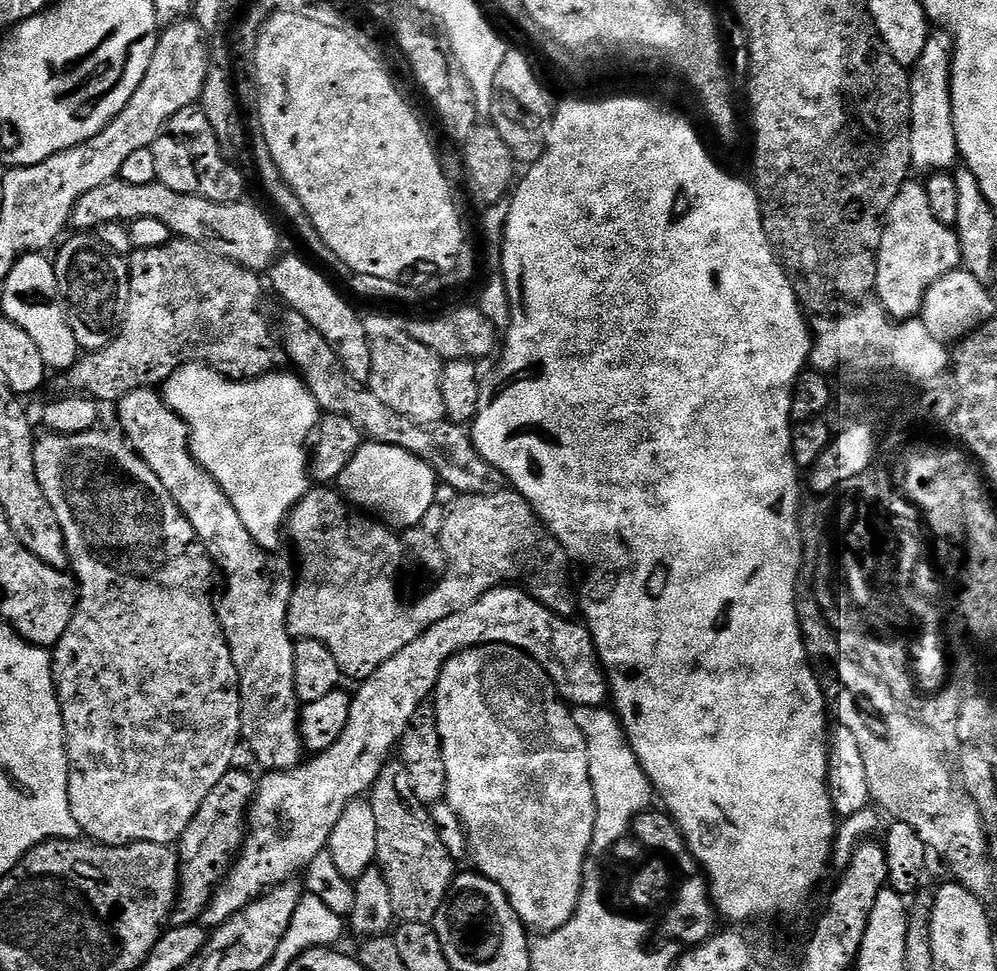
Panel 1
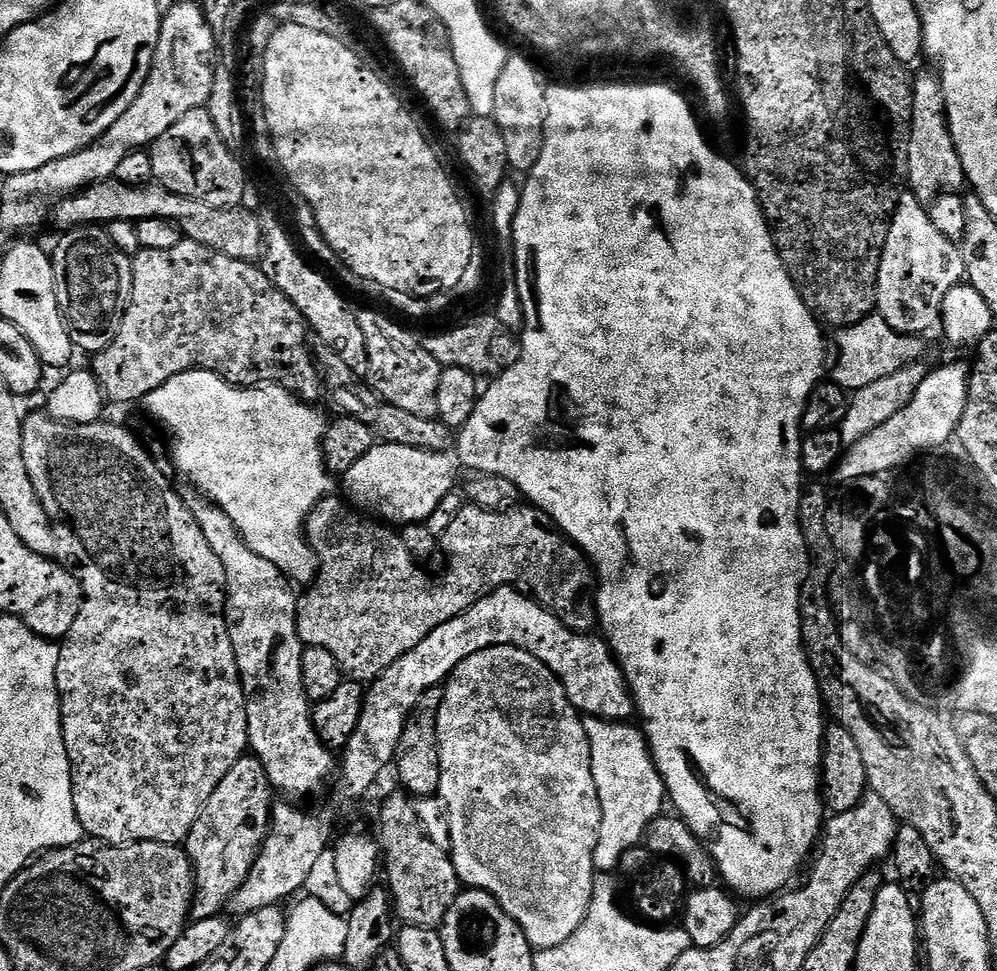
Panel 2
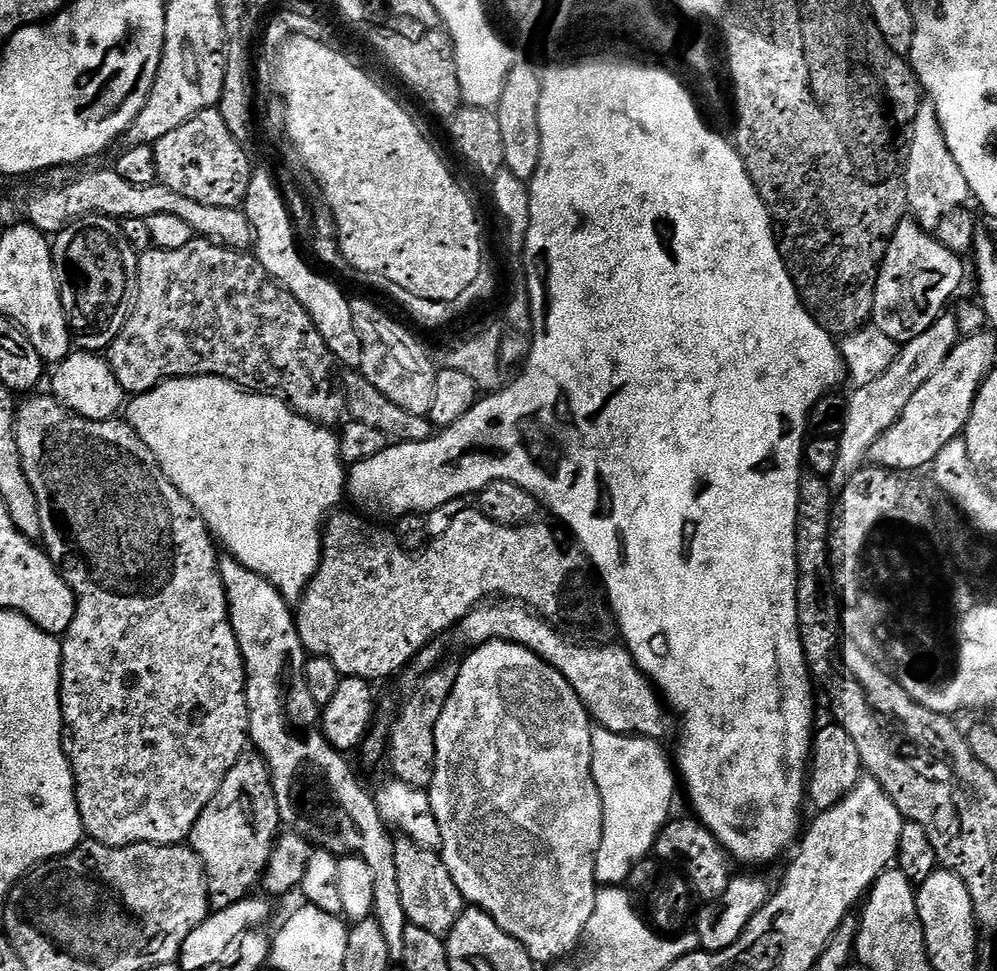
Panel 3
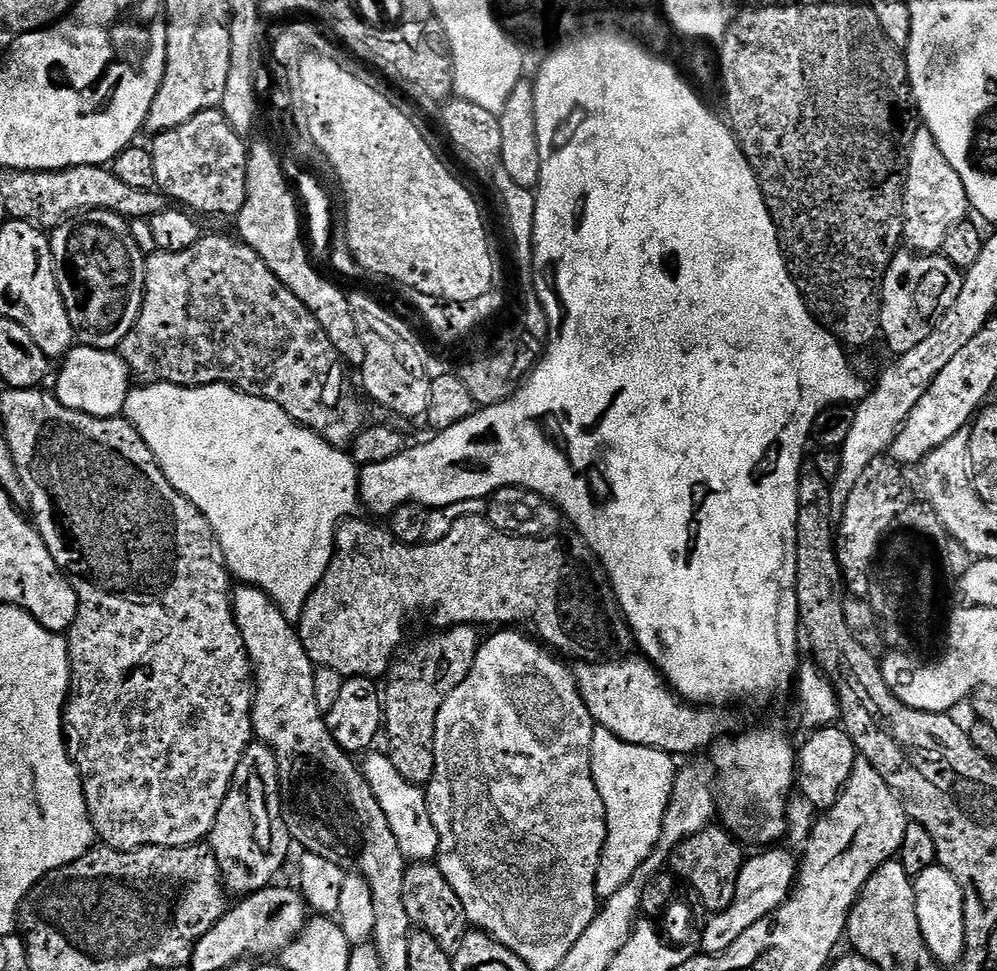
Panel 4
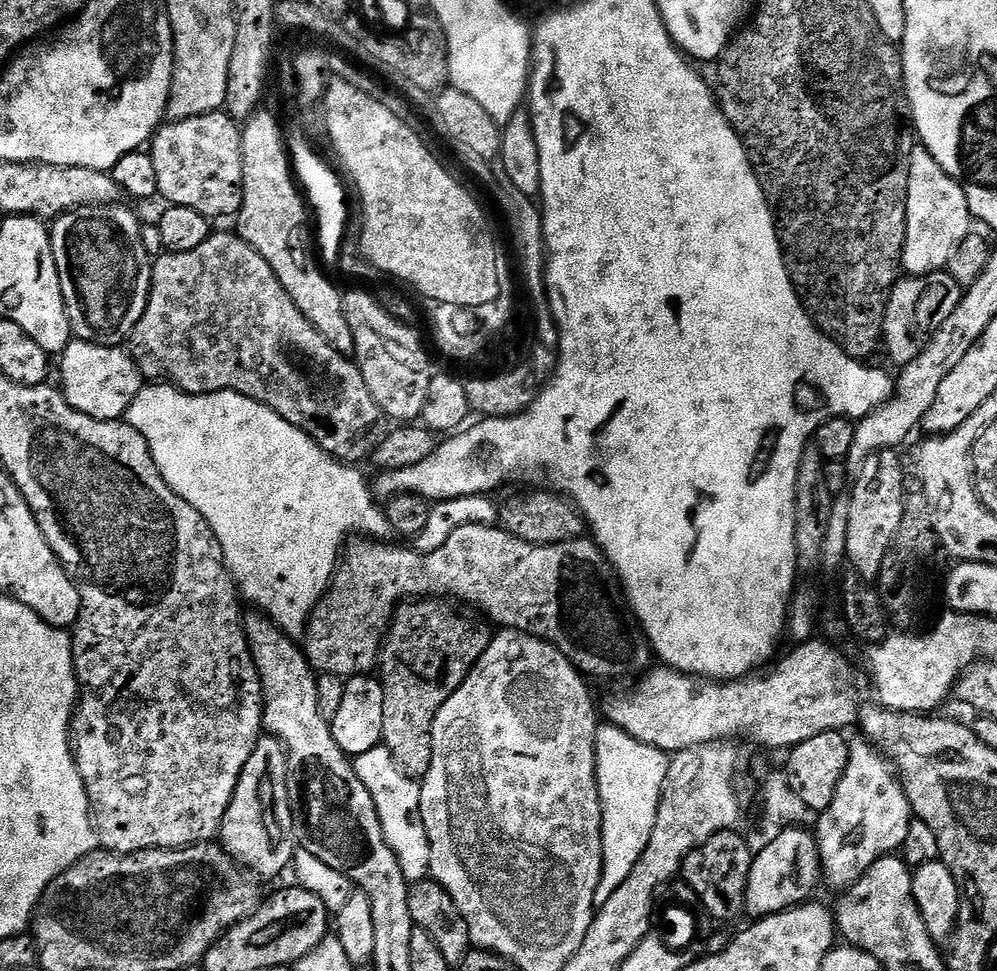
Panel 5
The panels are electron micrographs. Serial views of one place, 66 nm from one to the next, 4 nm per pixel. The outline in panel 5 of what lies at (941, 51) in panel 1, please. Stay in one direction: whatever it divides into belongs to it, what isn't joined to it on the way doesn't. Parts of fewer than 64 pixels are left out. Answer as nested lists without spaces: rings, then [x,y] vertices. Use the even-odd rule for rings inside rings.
[[[918,146],[910,154],[910,182],[908,183],[908,221],[902,268],[909,276],[926,276],[930,272],[947,269],[952,263],[958,246],[973,231],[974,217],[968,209],[968,199],[962,186],[929,154],[928,149]]]

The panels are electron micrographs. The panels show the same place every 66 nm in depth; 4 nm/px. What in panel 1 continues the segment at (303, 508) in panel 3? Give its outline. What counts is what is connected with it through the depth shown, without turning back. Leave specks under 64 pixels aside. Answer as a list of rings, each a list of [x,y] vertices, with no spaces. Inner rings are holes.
[[[187,364],[185,368],[177,370],[162,385],[162,395],[170,406],[170,410],[174,410],[188,424],[188,430],[192,437],[192,456],[203,466],[205,472],[209,472],[220,483],[221,490],[226,494],[226,498],[230,498],[234,510],[238,510],[238,518],[242,518],[242,526],[246,526],[246,530],[250,530],[254,542],[258,542],[258,546],[269,550],[276,550],[276,547],[279,546],[280,532],[282,536],[282,529],[285,527],[289,512],[310,491],[310,452],[308,447],[322,419],[318,402],[314,402],[314,398],[308,395],[308,389],[302,386],[299,379],[294,378],[291,371],[288,371],[289,373],[284,371],[270,372],[266,376],[260,376],[257,380],[228,380],[213,368],[203,364]]]

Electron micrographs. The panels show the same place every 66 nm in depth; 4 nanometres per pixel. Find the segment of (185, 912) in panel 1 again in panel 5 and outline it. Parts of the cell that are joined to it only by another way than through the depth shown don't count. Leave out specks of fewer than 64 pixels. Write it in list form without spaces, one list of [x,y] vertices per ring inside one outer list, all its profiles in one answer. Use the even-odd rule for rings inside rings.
[[[264,734],[242,766],[238,786],[220,827],[219,843],[233,860],[261,878],[280,876],[296,859],[298,841],[288,793],[288,751],[278,738]]]

